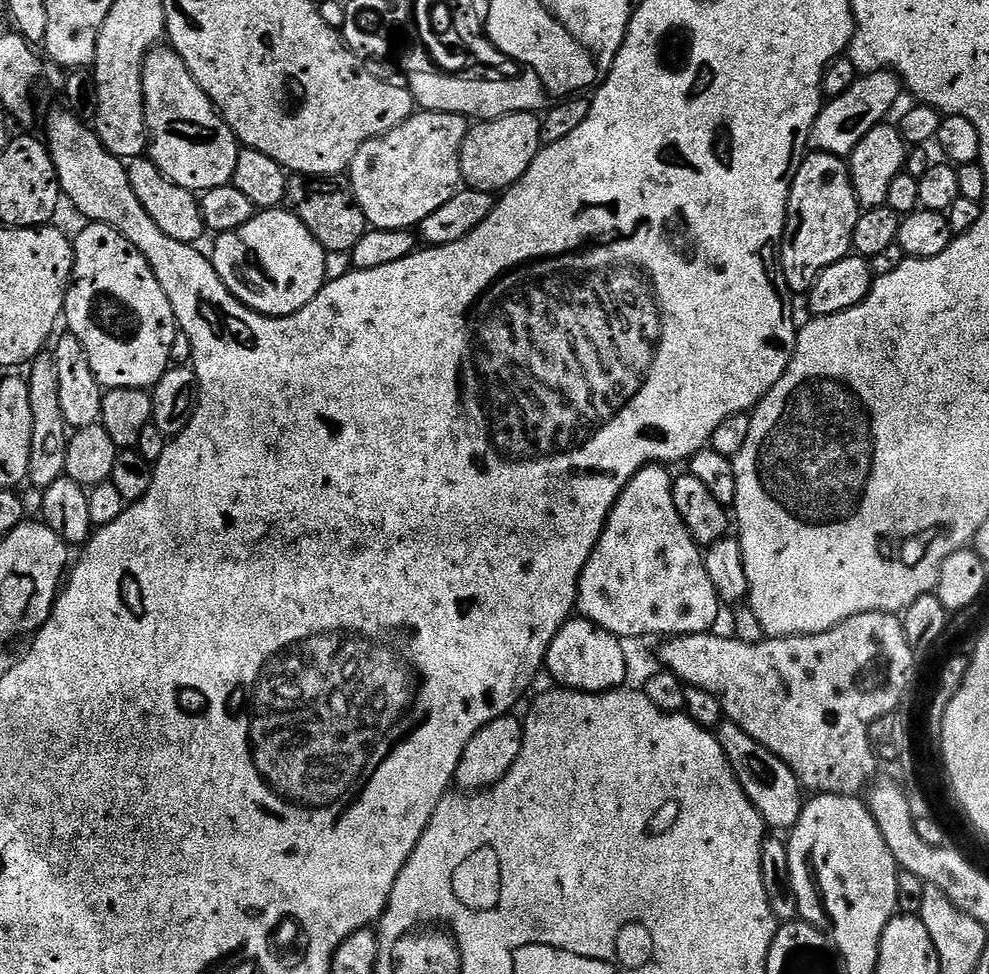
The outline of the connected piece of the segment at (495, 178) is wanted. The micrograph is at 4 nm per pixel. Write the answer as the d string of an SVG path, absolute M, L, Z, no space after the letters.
M512 112L497 120L473 123L462 142L460 179L479 192L503 193L526 174L541 147L540 120L531 112Z

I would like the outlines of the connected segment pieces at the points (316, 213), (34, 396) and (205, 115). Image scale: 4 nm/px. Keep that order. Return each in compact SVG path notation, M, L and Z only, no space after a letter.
M292 174L288 177L288 189L284 195L287 211L295 214L314 234L314 238L324 248L330 251L346 251L351 253L354 246L358 246L364 233L369 231L370 225L362 214L362 206L358 206L356 195L352 193L351 183L340 178L321 178L318 176L302 176Z
M45 350L31 361L26 379L30 386L30 406L34 409L34 435L30 438L30 470L27 483L33 488L49 488L54 482L65 479L66 454L70 429L62 418L62 401L58 398L58 366L56 357Z
M157 46L148 53L142 66L142 94L150 158L162 175L197 194L231 184L242 145L172 47Z

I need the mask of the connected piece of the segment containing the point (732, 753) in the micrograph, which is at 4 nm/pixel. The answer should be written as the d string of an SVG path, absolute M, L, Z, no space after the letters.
M724 720L716 729L717 740L728 756L735 776L743 788L743 792L758 810L765 825L782 832L789 831L797 824L804 805L803 787L792 770L777 755L751 738L736 723Z

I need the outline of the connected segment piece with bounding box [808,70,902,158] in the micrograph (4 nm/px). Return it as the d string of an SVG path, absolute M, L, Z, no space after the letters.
M881 70L861 75L846 90L846 94L833 96L821 107L818 118L812 127L812 133L808 139L809 145L815 151L834 154L841 158L852 155L854 146L874 130L874 126L885 123L895 106L896 100L902 93L902 82L895 72Z

